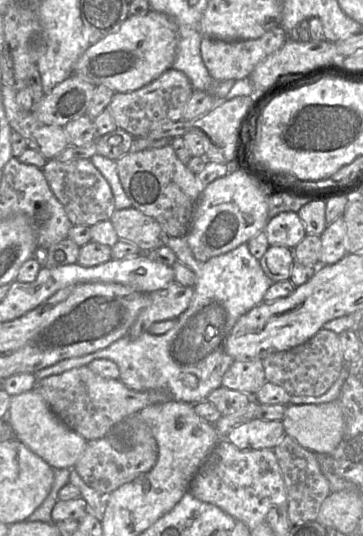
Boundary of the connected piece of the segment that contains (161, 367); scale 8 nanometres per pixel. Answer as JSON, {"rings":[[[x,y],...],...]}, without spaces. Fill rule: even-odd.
{"rings":[[[169,237],[166,246],[175,253],[177,261],[190,268],[196,276],[189,306],[175,319],[174,326],[164,334],[146,331],[137,338],[125,335],[91,354],[61,360],[33,373],[38,381],[104,358],[118,366],[119,380],[128,388],[135,391],[166,390],[171,399],[179,402],[199,403],[221,386],[223,375],[235,362],[225,352],[225,338],[242,315],[263,302],[273,281],[250,253],[247,243],[205,262],[194,258],[185,237]]]}

